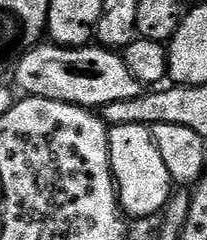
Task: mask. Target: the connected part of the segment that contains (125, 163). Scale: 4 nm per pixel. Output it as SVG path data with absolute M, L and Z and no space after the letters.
M117 124L108 130L108 153L112 177L116 180L116 196L120 200L120 210L125 217L144 220L147 216L159 217L168 207L168 201L174 195L174 185L166 170L166 162L162 162L162 154L158 154L158 146L152 141L152 130L147 124Z

